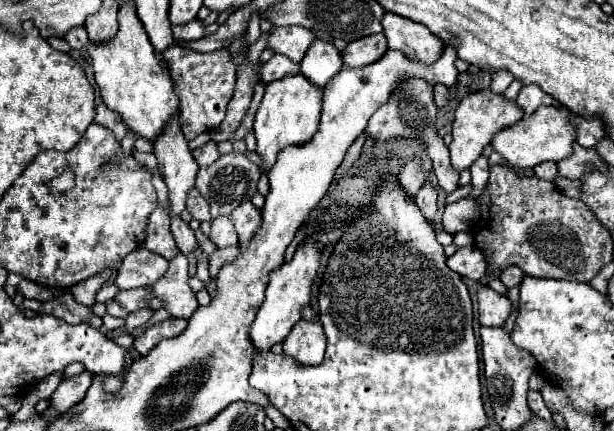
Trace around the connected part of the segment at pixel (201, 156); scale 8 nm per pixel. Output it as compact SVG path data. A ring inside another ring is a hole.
M209 140L203 148L195 150L193 156L195 156L195 160L197 160L199 166L209 166L209 164L213 164L221 154L219 154L219 150L217 150L217 142Z

